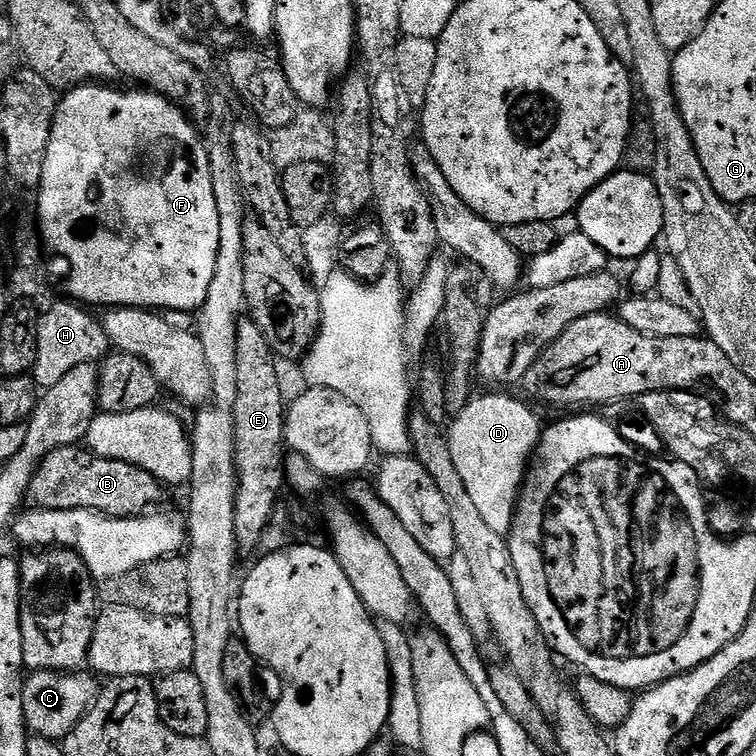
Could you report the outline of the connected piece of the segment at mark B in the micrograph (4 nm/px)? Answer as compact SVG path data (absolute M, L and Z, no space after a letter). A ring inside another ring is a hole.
M75 446L56 449L42 458L28 486L26 500L36 510L90 510L119 520L131 520L155 509L155 504L164 496L163 491L160 481L149 472Z

